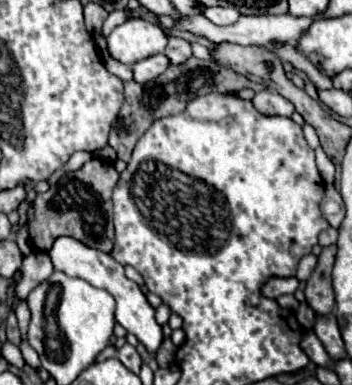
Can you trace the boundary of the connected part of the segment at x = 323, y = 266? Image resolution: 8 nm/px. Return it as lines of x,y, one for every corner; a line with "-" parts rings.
336,246
322,248
322,254
318,256
318,264
310,278
306,280
306,302
316,312
316,316
332,314
334,310
334,290
332,290
332,266
336,258

